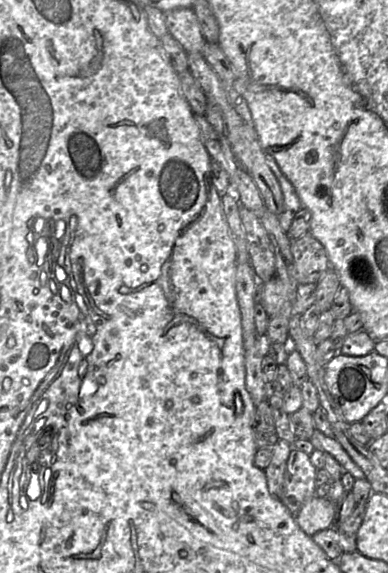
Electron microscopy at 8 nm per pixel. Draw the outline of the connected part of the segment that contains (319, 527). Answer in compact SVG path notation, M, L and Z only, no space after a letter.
M317 496L308 500L294 515L300 529L308 536L334 527L334 503Z

